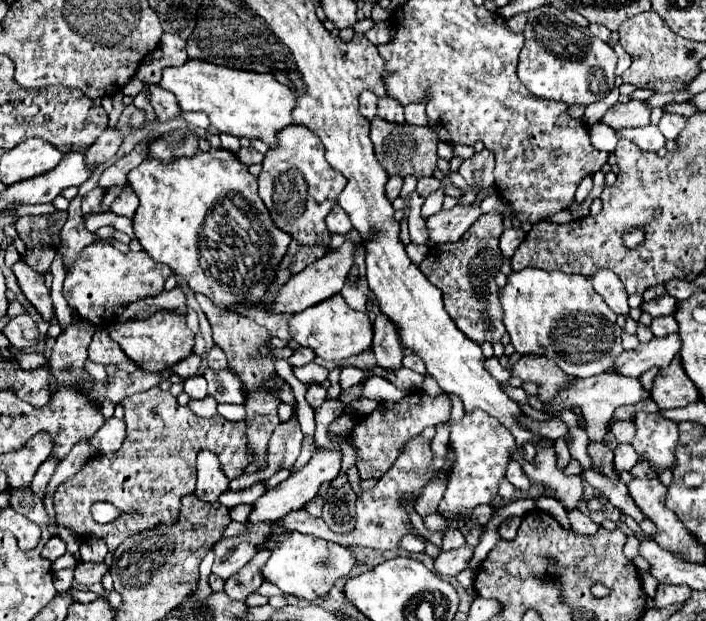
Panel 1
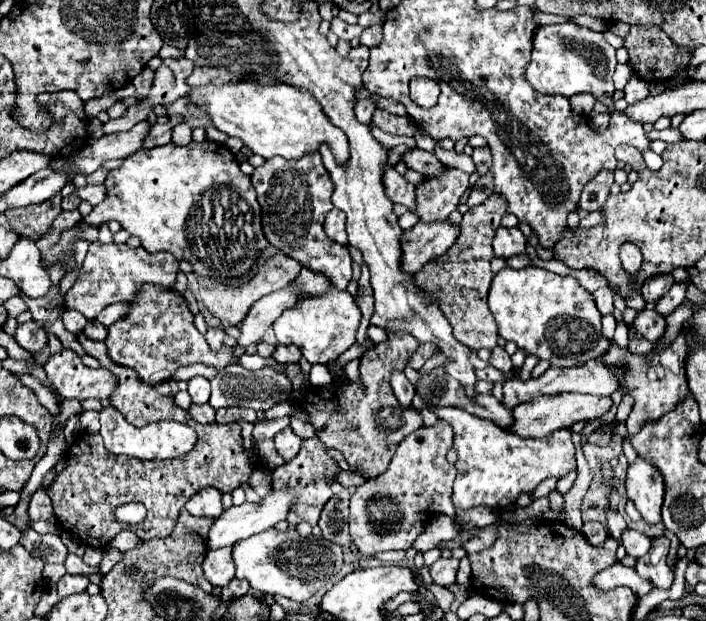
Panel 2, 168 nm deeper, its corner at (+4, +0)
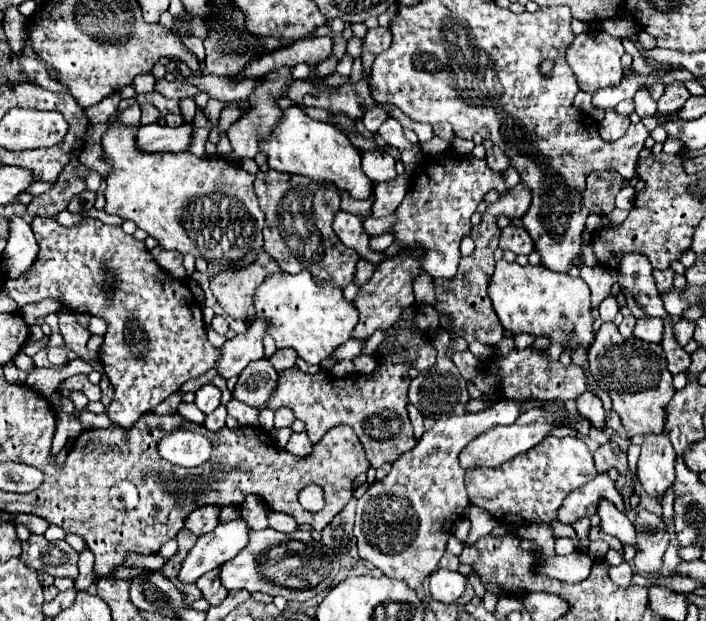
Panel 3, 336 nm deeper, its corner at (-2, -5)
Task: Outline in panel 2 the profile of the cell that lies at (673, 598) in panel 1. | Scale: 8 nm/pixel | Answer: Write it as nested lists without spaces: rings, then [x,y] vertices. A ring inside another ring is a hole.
[[[666,536],[652,540],[652,550],[636,562],[636,572],[650,580],[654,588],[668,590],[674,582],[674,572],[668,568],[666,558],[670,550],[670,540]]]

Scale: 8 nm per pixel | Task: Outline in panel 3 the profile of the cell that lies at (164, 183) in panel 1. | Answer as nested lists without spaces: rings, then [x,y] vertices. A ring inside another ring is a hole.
[[[112,119],[108,123],[108,131],[102,135],[100,145],[104,151],[104,161],[112,167],[112,171],[106,175],[106,213],[134,221],[140,229],[154,237],[160,247],[176,249],[182,255],[190,253],[194,257],[206,257],[208,263],[216,265],[218,269],[228,269],[246,253],[262,249],[264,213],[258,207],[252,173],[244,171],[238,163],[232,163],[218,155],[204,161],[192,153],[142,153],[136,149],[136,131],[138,127],[130,127]]]

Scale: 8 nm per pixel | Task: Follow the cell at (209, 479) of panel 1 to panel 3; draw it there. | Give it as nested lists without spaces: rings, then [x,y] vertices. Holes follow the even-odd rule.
[[[214,505],[200,507],[200,509],[196,509],[196,511],[192,511],[188,515],[184,529],[194,533],[196,537],[202,537],[202,535],[210,533],[218,525],[218,515],[220,515],[220,509],[214,507]]]

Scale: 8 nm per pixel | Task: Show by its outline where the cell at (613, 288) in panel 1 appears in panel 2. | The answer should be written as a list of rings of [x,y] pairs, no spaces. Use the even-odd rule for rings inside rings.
[[[608,286],[598,288],[594,292],[594,300],[596,300],[596,306],[598,306],[600,314],[612,314],[612,310],[614,310],[614,304],[612,304],[614,294],[612,294],[612,290]]]

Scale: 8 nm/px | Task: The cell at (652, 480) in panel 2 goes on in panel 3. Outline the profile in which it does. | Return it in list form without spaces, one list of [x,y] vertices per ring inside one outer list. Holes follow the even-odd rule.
[[[666,431],[648,433],[644,437],[636,475],[650,497],[662,497],[666,489],[672,485],[674,461],[676,453],[670,445],[670,439],[666,437]]]

